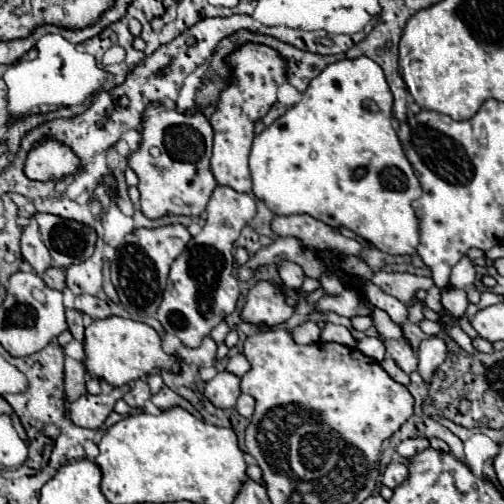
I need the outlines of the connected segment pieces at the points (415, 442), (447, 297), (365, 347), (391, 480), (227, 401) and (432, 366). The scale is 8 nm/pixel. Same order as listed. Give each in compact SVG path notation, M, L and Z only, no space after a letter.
M405 439L405 441L399 443L397 453L407 459L407 457L413 457L415 453L427 449L427 447L429 447L429 441L427 439Z
M445 287L441 289L441 304L453 317L461 317L469 305L466 292L461 289Z
M363 337L361 341L357 341L357 349L359 349L363 355L367 355L367 357L371 357L371 359L375 359L375 361L381 361L383 355L385 355L383 343L381 343L379 339L375 339L375 337Z
M391 463L387 465L383 477L381 477L381 483L389 489L395 489L397 485L401 485L407 477L407 465L401 465L401 463Z
M219 371L205 387L205 397L221 409L235 407L235 401L239 397L239 377L229 371Z
M429 337L425 341L421 341L419 349L417 349L417 359L419 359L419 373L421 377L429 383L431 373L443 363L443 359L447 359L447 343L441 337Z

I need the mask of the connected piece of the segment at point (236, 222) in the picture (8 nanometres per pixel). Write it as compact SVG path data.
M217 185L209 205L207 223L199 235L195 235L187 249L173 261L163 301L157 309L157 319L167 333L177 335L183 345L199 347L201 339L211 333L215 325L231 315L239 301L239 281L233 267L233 243L241 229L255 217L255 201L247 193L237 193L231 187Z

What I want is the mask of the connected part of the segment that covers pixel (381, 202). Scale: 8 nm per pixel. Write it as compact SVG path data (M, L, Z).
M359 57L359 59L345 59L345 61L337 61L331 63L323 69L323 73L319 77L315 77L307 91L303 93L303 99L293 105L291 109L287 109L285 115L281 115L271 127L263 129L255 141L253 141L253 149L249 155L249 169L251 169L251 177L253 177L253 195L257 199L261 199L275 215L311 215L323 223L327 223L329 227L335 229L347 229L351 233L355 233L361 239L367 239L369 243L373 243L377 249L391 253L391 255L413 255L417 251L419 245L419 225L417 225L417 215L411 207L413 199L421 197L421 185L413 173L411 163L407 161L401 141L397 139L395 129L391 127L391 105L393 105L393 95L389 91L389 85L385 81L383 69L371 61L369 57Z

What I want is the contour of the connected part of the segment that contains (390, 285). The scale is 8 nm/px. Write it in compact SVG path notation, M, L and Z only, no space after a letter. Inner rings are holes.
M377 271L373 273L373 281L377 287L381 287L385 293L397 297L399 301L403 301L407 307L413 305L413 297L415 291L425 289L429 291L431 287L435 287L431 277L423 277L423 275L411 275L411 273L387 273L387 271Z

